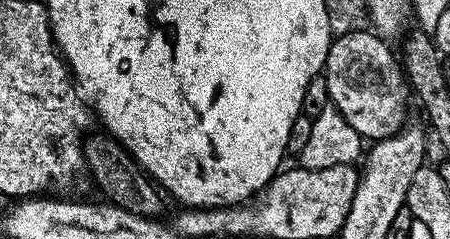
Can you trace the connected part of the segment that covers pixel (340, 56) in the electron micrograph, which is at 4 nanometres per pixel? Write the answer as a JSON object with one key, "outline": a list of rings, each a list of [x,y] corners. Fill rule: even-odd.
{"outline":[[[375,30],[354,31],[337,38],[328,49],[328,56],[324,62],[322,74],[326,79],[326,89],[329,90],[328,101],[331,106],[342,113],[346,123],[354,128],[354,133],[360,135],[361,140],[375,141],[388,139],[401,130],[400,118],[404,115],[404,87],[406,91],[406,75],[401,64],[392,56],[392,51]]]}

